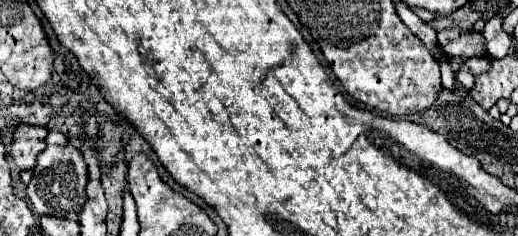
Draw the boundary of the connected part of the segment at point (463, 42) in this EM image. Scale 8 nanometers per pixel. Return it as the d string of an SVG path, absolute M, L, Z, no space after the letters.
M445 29L439 35L439 47L447 57L461 57L461 59L471 59L471 57L485 57L487 47L485 39L481 33L471 33L471 31L461 31L461 29Z

